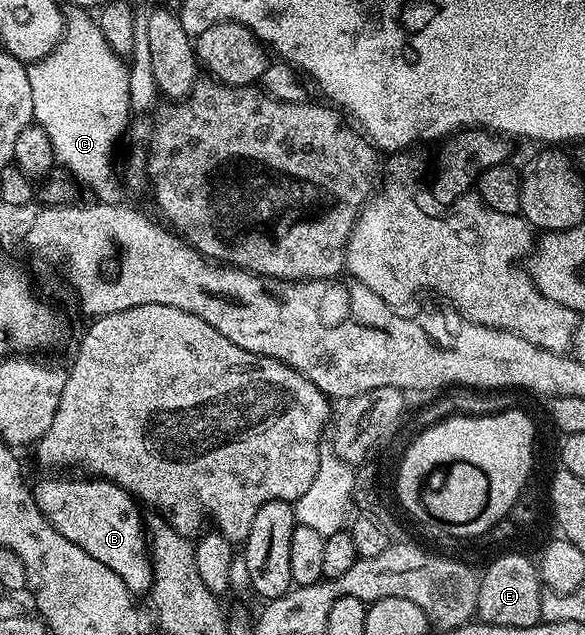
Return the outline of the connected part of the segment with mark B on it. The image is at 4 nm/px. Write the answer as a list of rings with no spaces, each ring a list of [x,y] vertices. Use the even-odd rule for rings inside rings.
[[[71,477],[68,481],[43,481],[34,486],[37,507],[65,539],[117,571],[131,594],[146,594],[151,588],[152,571],[145,521],[142,516],[139,518],[140,506],[130,493],[112,481],[79,477]]]

